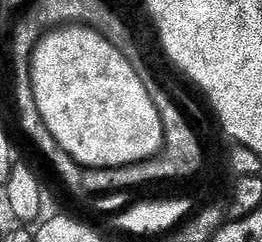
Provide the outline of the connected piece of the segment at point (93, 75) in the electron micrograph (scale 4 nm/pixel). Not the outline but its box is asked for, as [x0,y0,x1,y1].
[30,25,165,169]

